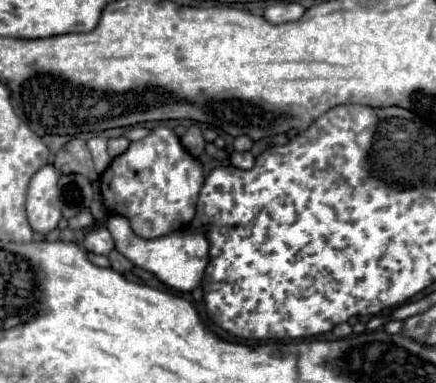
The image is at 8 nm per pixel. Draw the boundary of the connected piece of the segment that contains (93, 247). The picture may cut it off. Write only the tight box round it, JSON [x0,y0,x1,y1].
[84,228,114,254]

